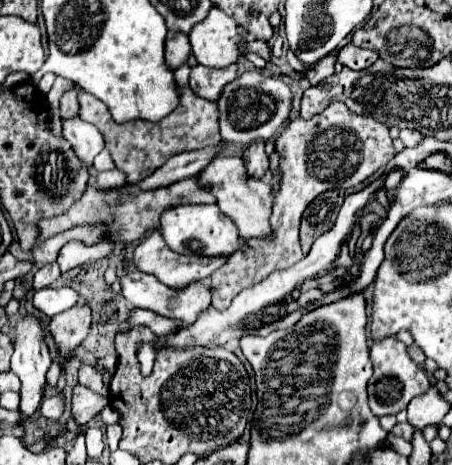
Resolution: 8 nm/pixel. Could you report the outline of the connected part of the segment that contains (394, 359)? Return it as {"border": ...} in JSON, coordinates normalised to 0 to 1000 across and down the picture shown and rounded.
{"border":[[[852,725],[843,733],[830,733],[821,746],[821,772],[825,806],[816,815],[816,871],[834,897],[878,892],[883,884],[900,880],[914,854],[949,841],[954,819],[945,811],[945,798],[905,768],[900,742],[887,738],[878,725]]]}

